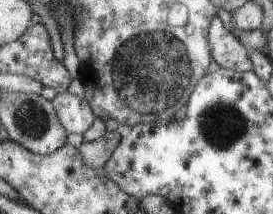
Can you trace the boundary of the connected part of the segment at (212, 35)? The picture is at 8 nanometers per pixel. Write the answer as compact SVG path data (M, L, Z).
M214 17L209 31L210 51L213 51L213 60L224 69L232 69L246 73L254 73L252 61L248 56L248 47L226 29L220 17Z

